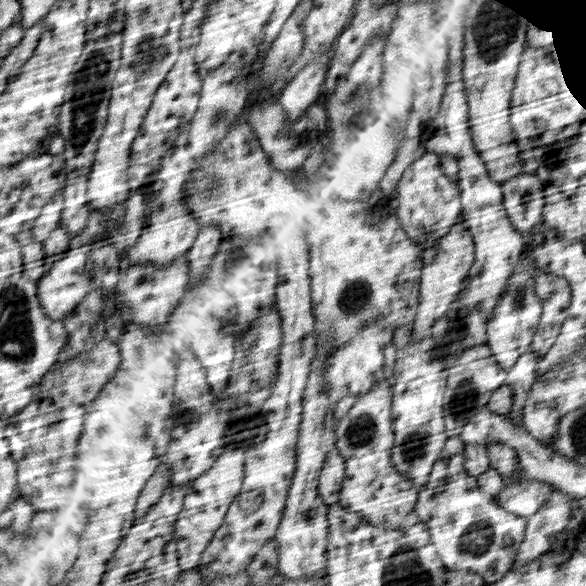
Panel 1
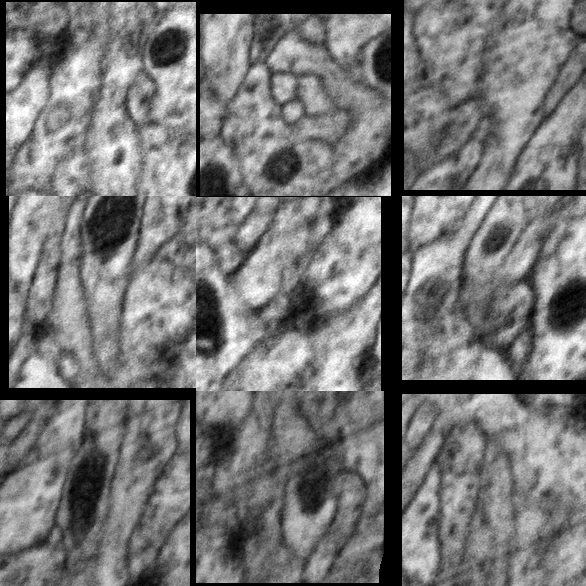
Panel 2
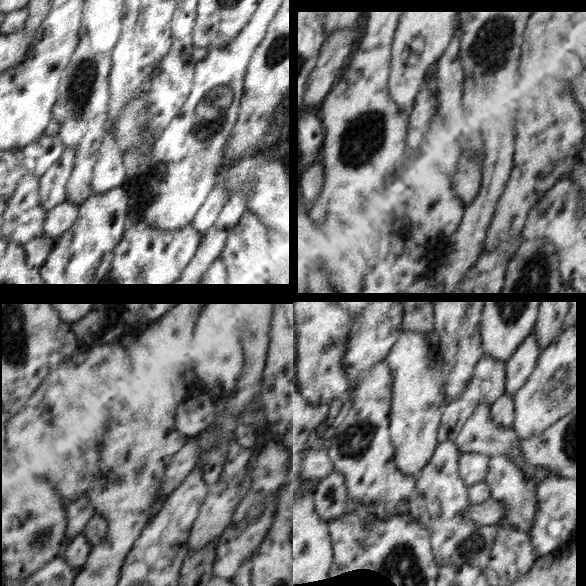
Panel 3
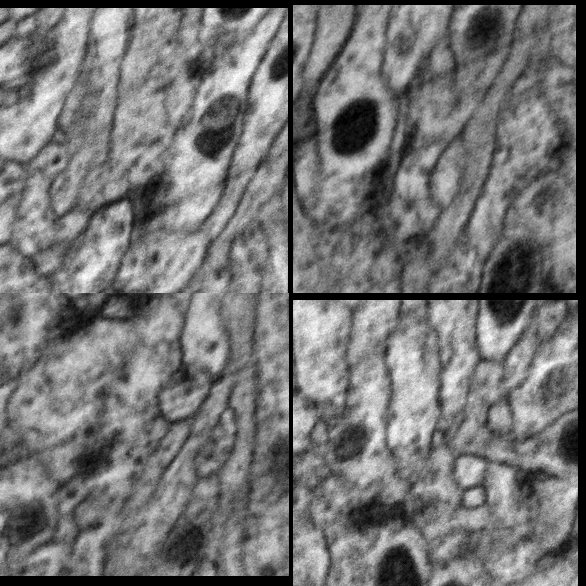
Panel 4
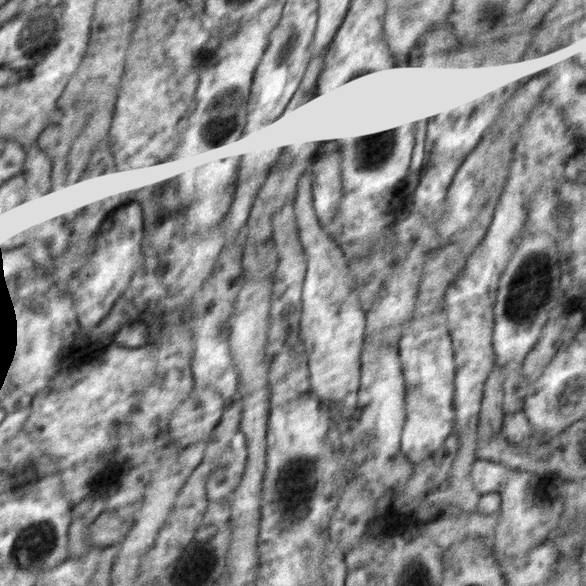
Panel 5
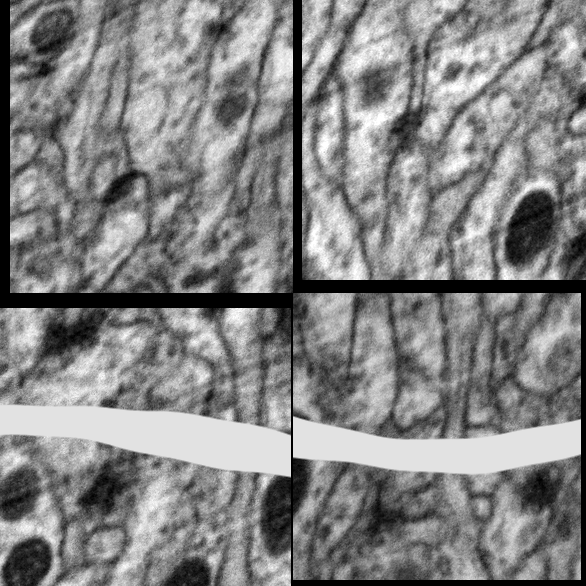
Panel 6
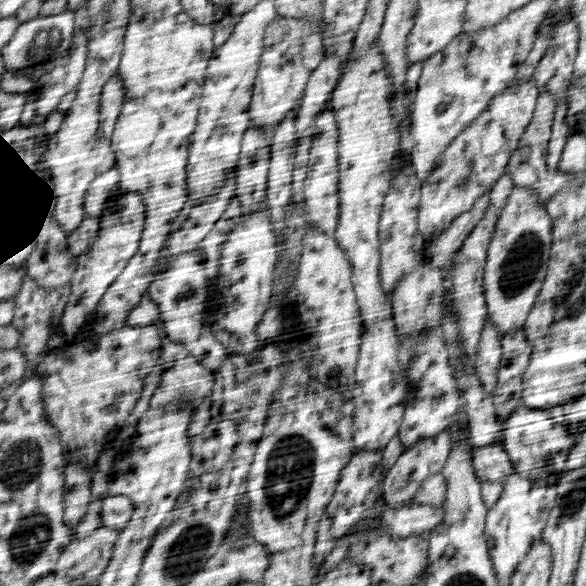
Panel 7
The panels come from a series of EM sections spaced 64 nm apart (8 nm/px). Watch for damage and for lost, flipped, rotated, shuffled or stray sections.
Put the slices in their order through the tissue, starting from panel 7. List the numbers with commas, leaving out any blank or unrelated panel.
7, 6, 5, 4, 3, 2, 1

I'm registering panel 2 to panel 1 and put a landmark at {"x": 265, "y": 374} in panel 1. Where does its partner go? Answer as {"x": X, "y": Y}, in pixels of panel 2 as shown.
{"x": 467, "y": 577}

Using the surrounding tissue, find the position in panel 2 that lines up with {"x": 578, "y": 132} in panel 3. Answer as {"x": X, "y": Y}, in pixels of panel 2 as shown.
{"x": 183, "y": 318}

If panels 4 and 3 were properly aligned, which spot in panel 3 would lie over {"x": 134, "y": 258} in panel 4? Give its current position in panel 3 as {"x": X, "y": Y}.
{"x": 128, "y": 247}

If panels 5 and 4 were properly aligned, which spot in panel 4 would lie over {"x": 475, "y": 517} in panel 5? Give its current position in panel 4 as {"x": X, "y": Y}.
{"x": 461, "y": 511}

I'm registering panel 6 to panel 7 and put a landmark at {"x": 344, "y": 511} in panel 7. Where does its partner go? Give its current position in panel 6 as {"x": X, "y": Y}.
{"x": 338, "y": 523}

